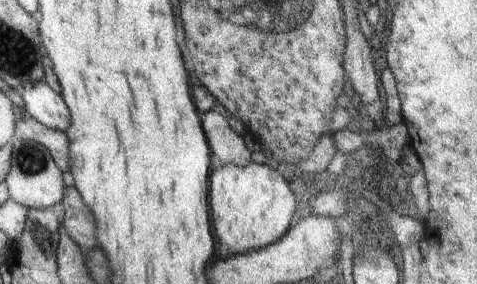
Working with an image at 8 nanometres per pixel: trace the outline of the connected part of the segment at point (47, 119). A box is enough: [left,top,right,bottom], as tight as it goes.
[20,82,70,132]

